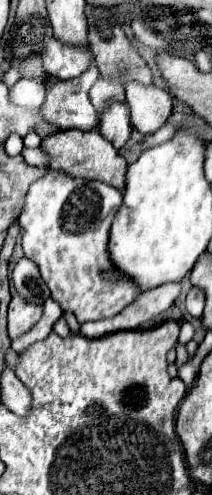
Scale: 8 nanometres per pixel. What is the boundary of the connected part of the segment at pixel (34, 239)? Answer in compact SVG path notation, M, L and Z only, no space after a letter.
M49 169L41 179L37 179L25 197L25 207L19 217L19 225L23 227L23 251L25 257L37 263L43 281L51 291L51 299L59 303L63 311L71 311L79 323L101 321L121 313L127 305L131 305L141 289L129 279L123 271L119 271L109 255L109 231L113 223L115 211L123 205L123 193L111 185L101 181L75 179L59 169Z

